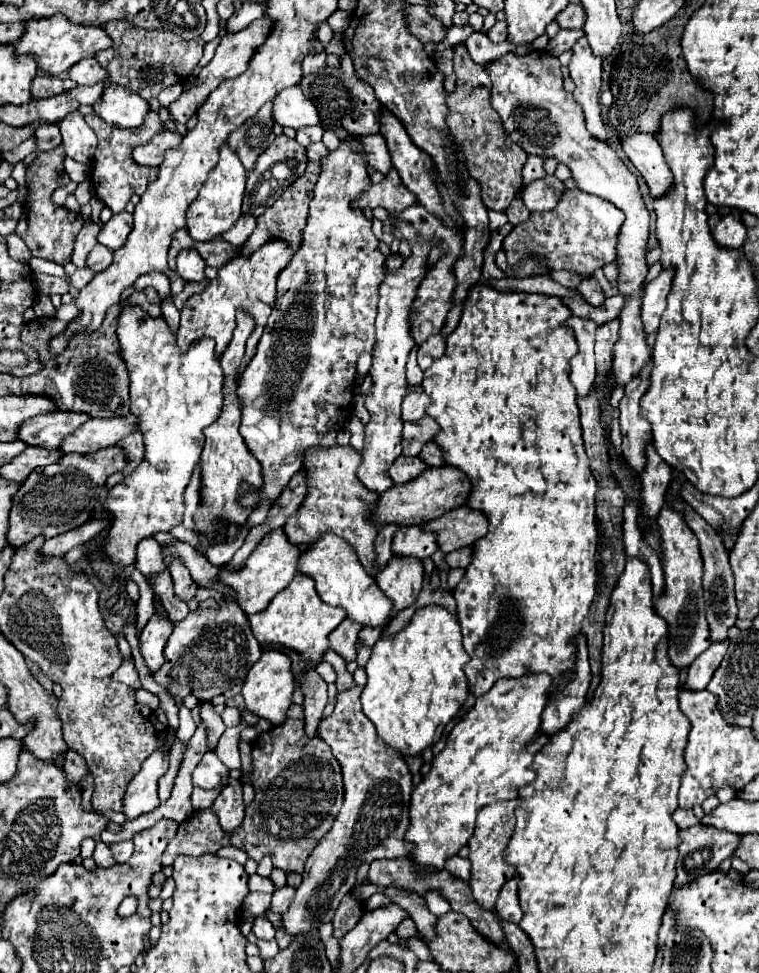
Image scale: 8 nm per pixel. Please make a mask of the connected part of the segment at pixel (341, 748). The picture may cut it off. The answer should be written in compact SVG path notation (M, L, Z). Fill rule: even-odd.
M361 685L337 693L333 715L319 725L319 735L341 763L345 801L329 835L325 835L309 855L303 883L299 885L291 907L283 913L283 927L291 937L301 931L319 929L333 919L339 901L353 889L361 863L407 857L413 851L413 843L405 841L405 831L411 823L411 771L397 751L389 751L389 747L377 739L373 723L361 711L361 693Z

